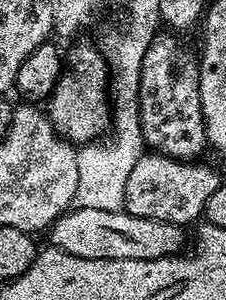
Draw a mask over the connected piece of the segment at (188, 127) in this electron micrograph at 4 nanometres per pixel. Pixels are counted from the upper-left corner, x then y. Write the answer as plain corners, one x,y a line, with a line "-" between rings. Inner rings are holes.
161,37
147,46
139,72
139,122
143,143
148,150
189,161
198,158
199,152
209,145
203,126
199,75
194,68
178,69
179,53
174,43

